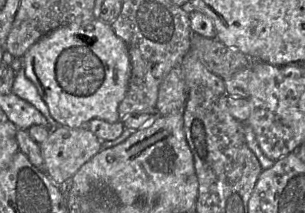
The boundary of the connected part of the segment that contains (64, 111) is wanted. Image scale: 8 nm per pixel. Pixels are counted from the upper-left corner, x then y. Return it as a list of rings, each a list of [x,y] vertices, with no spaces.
[[[94,18],[82,24],[57,28],[33,44],[21,61],[25,76],[35,85],[51,116],[62,127],[85,127],[92,119],[121,122],[118,106],[127,92],[131,64],[126,44],[115,34],[111,24]]]

